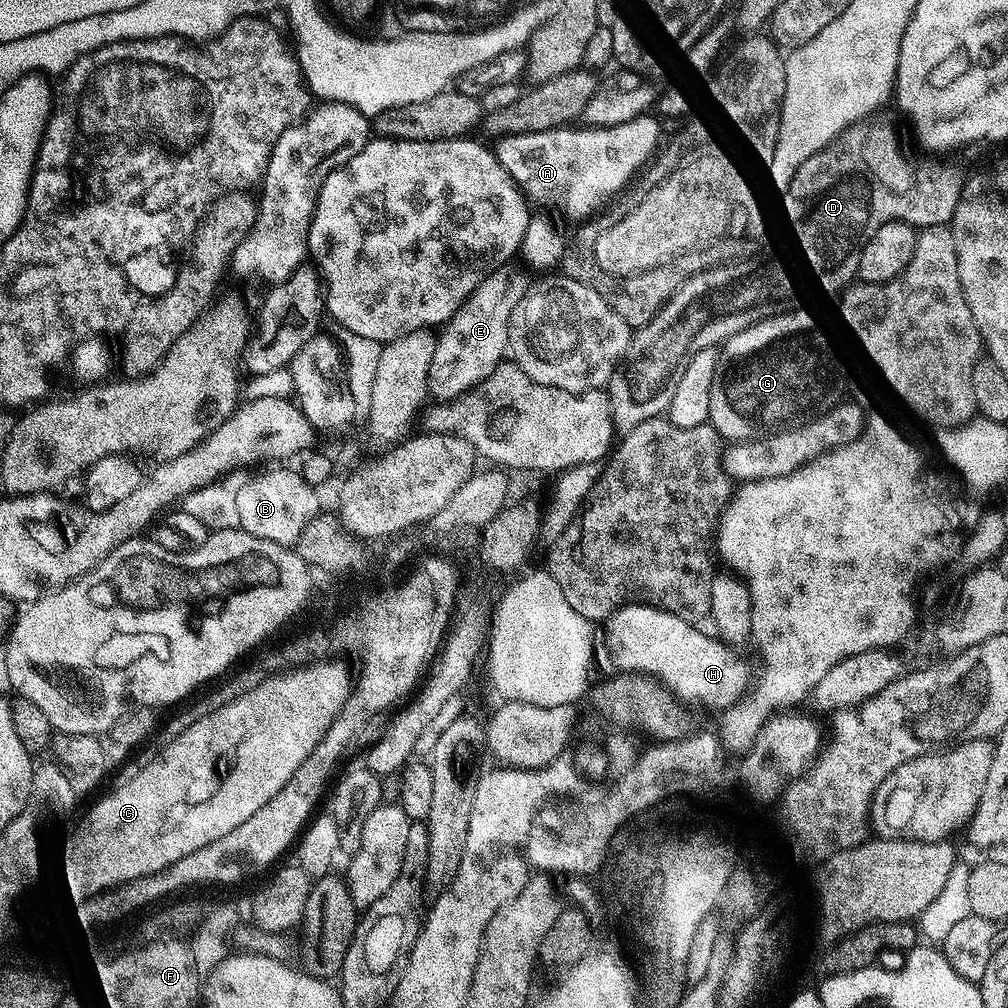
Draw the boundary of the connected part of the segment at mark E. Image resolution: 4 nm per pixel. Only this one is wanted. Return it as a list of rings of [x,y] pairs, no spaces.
[[[507,263],[496,268],[462,302],[462,306],[448,319],[448,323],[439,329],[434,346],[434,362],[430,362],[428,375],[428,395],[440,402],[457,400],[463,392],[469,392],[474,386],[481,384],[492,369],[505,359],[508,352],[508,323],[510,314],[514,314],[514,306],[522,302],[530,283],[527,271],[512,272],[513,265]]]

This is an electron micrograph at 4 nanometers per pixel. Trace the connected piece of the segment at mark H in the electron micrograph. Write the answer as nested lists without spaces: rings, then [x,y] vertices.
[[[628,604],[608,617],[606,627],[608,629],[604,632],[604,640],[608,643],[608,656],[620,670],[628,674],[647,674],[659,680],[681,702],[700,700],[704,708],[723,710],[737,703],[749,691],[748,664],[740,660],[739,654],[736,653],[739,651],[733,650],[707,631],[699,632],[696,629],[699,627],[669,612],[663,612],[660,608],[650,608],[645,604]]]

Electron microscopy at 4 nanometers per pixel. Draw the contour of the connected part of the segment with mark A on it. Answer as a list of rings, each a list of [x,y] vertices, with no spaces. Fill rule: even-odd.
[[[635,116],[630,118],[630,122],[609,128],[565,126],[534,134],[502,136],[497,143],[500,145],[495,145],[494,151],[500,165],[510,174],[525,197],[533,201],[550,200],[554,204],[560,202],[565,214],[575,222],[580,222],[591,217],[591,212],[603,200],[616,191],[619,193],[619,188],[636,170],[640,167],[643,169],[653,157],[658,148],[656,143],[660,140],[661,123],[653,116]]]

